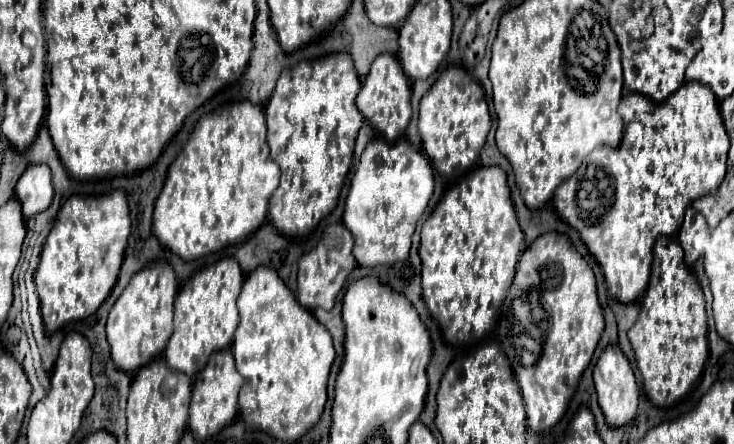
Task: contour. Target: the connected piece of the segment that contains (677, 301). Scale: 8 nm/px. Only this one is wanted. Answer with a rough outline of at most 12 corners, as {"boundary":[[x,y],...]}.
{"boundary":[[658,237],[628,333],[648,399],[670,407],[708,359],[704,293]]}

